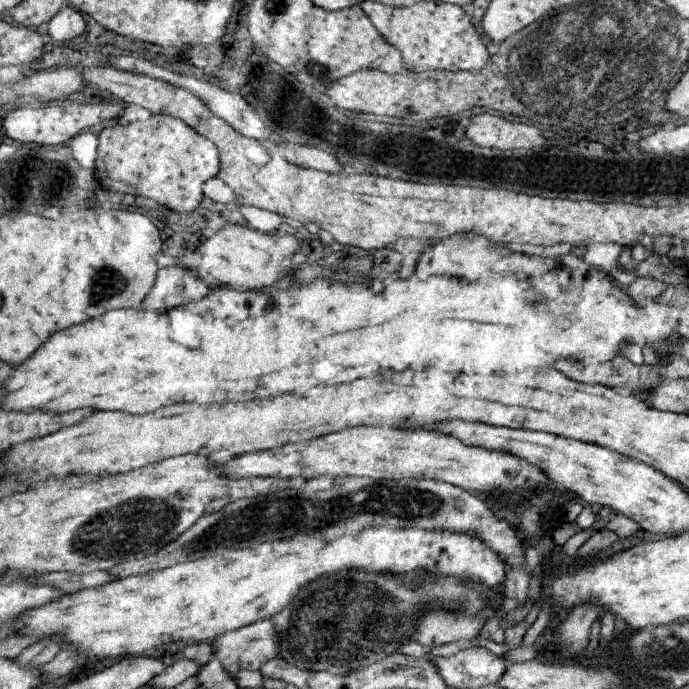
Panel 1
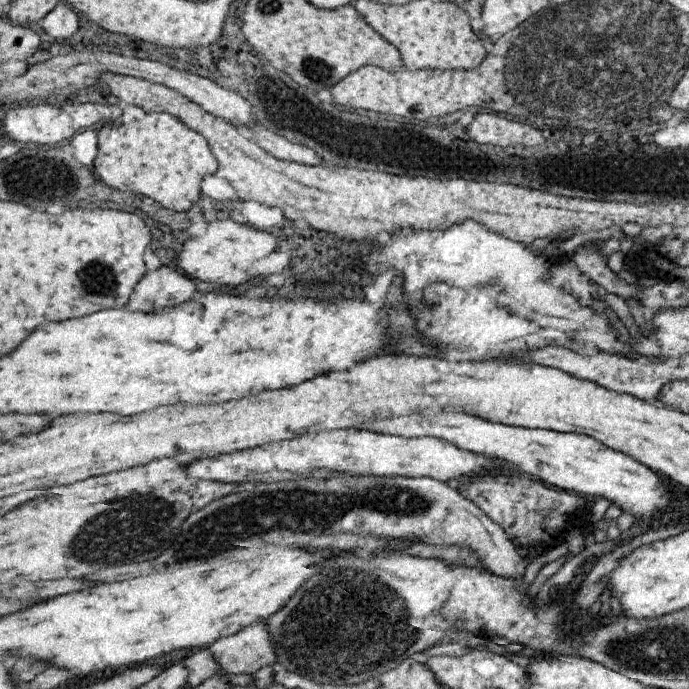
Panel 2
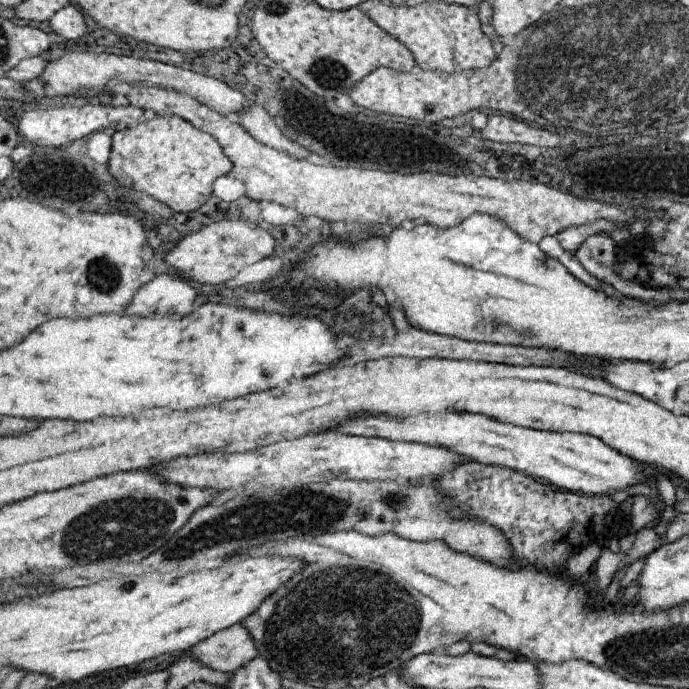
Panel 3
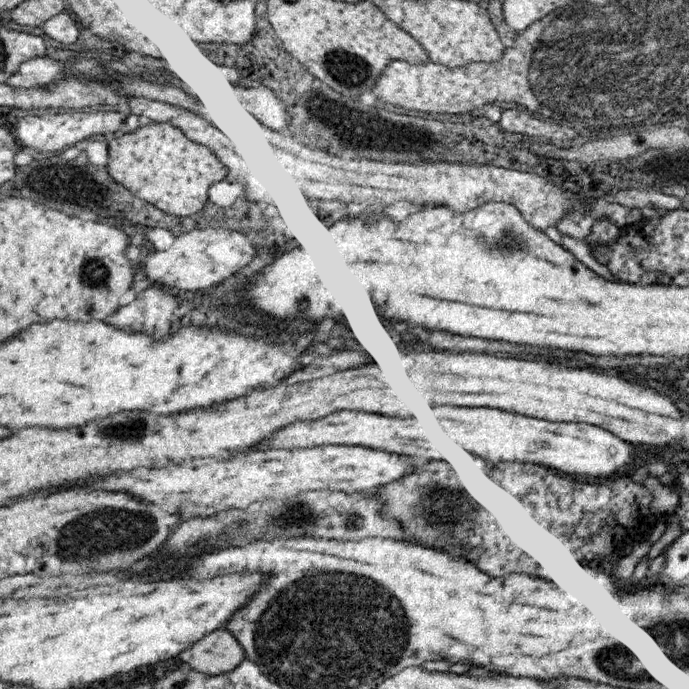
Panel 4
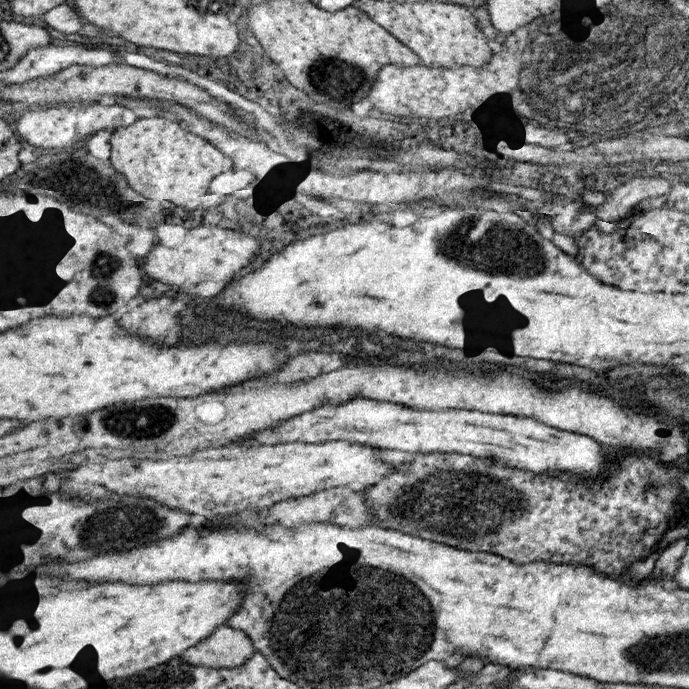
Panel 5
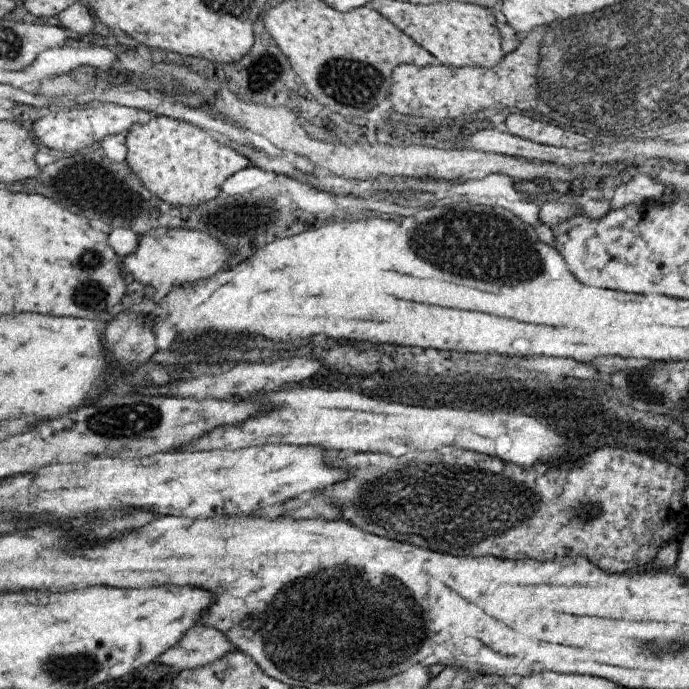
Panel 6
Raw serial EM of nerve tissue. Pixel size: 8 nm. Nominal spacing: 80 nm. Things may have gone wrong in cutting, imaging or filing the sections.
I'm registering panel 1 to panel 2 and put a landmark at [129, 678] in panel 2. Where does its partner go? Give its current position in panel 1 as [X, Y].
[122, 676]

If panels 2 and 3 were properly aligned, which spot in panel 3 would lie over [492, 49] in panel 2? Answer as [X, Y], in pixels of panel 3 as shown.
[499, 51]

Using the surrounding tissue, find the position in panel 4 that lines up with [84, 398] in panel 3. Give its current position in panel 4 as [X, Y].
[73, 407]

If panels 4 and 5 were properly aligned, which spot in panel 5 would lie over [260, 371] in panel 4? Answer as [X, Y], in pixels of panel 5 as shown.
[283, 361]

